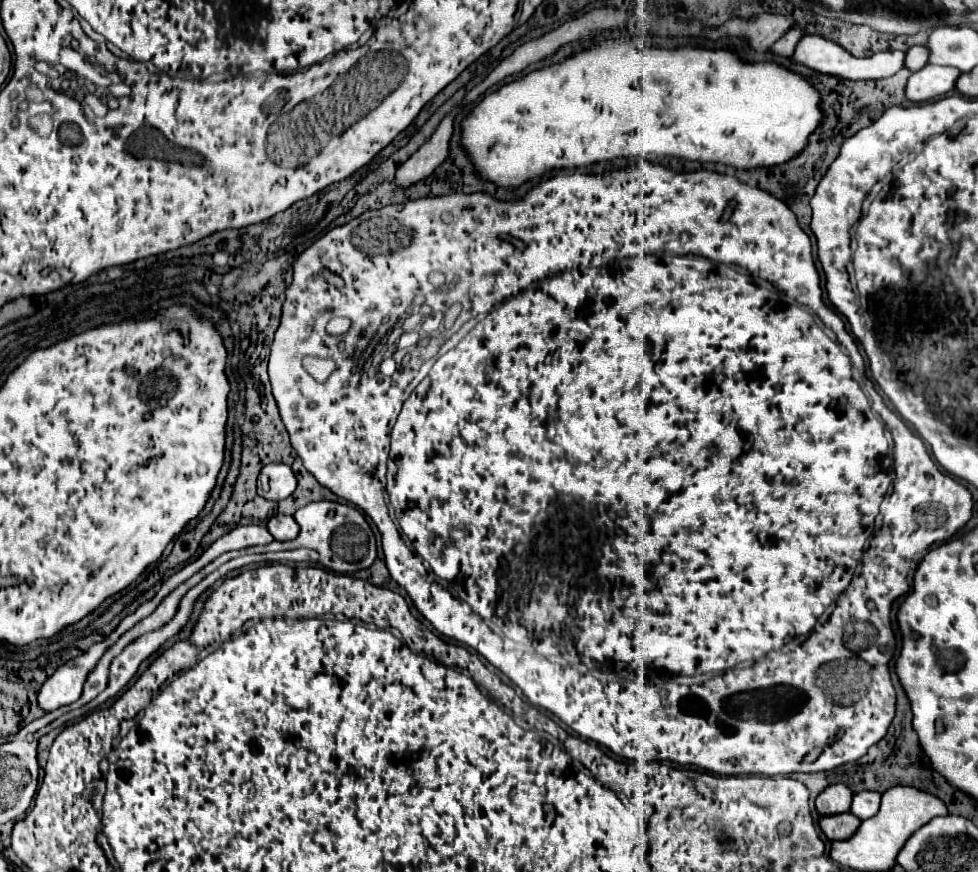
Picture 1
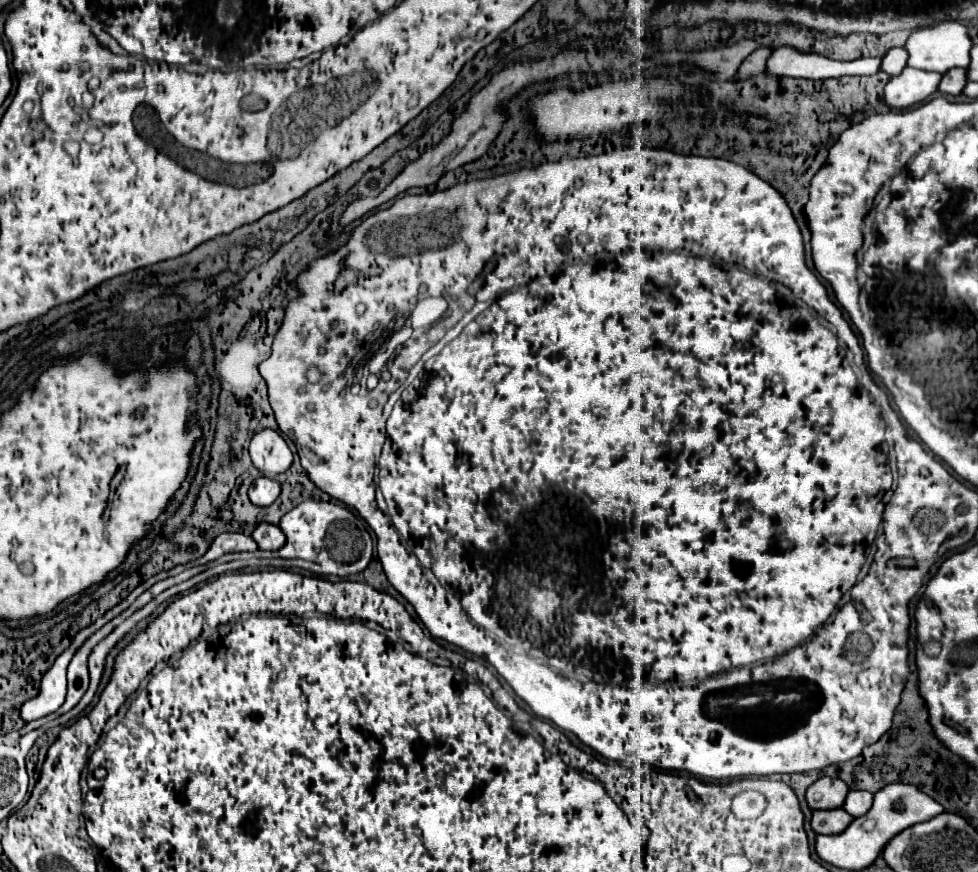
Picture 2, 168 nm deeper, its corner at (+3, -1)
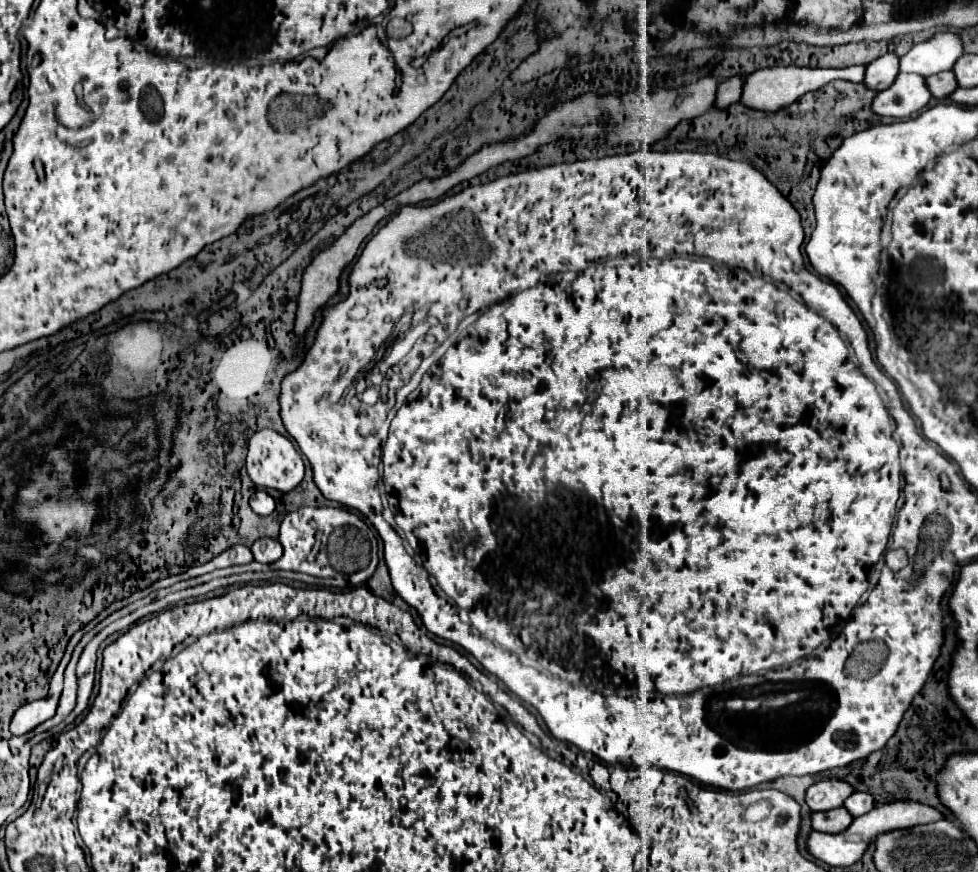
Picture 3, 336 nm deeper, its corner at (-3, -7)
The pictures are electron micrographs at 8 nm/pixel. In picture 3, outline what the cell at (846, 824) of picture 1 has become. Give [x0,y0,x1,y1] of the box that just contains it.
[812,808,854,834]

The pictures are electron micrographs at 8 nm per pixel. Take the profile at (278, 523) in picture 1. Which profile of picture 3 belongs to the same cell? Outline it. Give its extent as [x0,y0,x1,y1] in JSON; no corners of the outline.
[252,538,284,564]

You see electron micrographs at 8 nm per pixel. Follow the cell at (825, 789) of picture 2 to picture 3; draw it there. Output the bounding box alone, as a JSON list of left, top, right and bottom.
[806,780,854,812]

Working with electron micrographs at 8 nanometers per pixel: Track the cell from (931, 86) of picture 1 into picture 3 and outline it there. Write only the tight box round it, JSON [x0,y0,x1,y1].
[872,74,930,118]

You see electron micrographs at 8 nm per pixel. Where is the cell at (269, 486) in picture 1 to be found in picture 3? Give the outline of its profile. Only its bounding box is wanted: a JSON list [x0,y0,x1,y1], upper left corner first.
[250,490,276,516]

